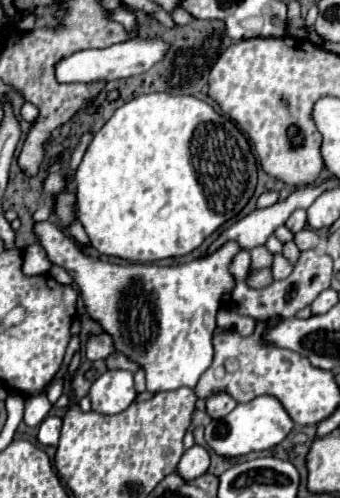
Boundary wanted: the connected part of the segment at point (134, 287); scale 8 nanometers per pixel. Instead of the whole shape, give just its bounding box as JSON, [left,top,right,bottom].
[36,221,242,393]

